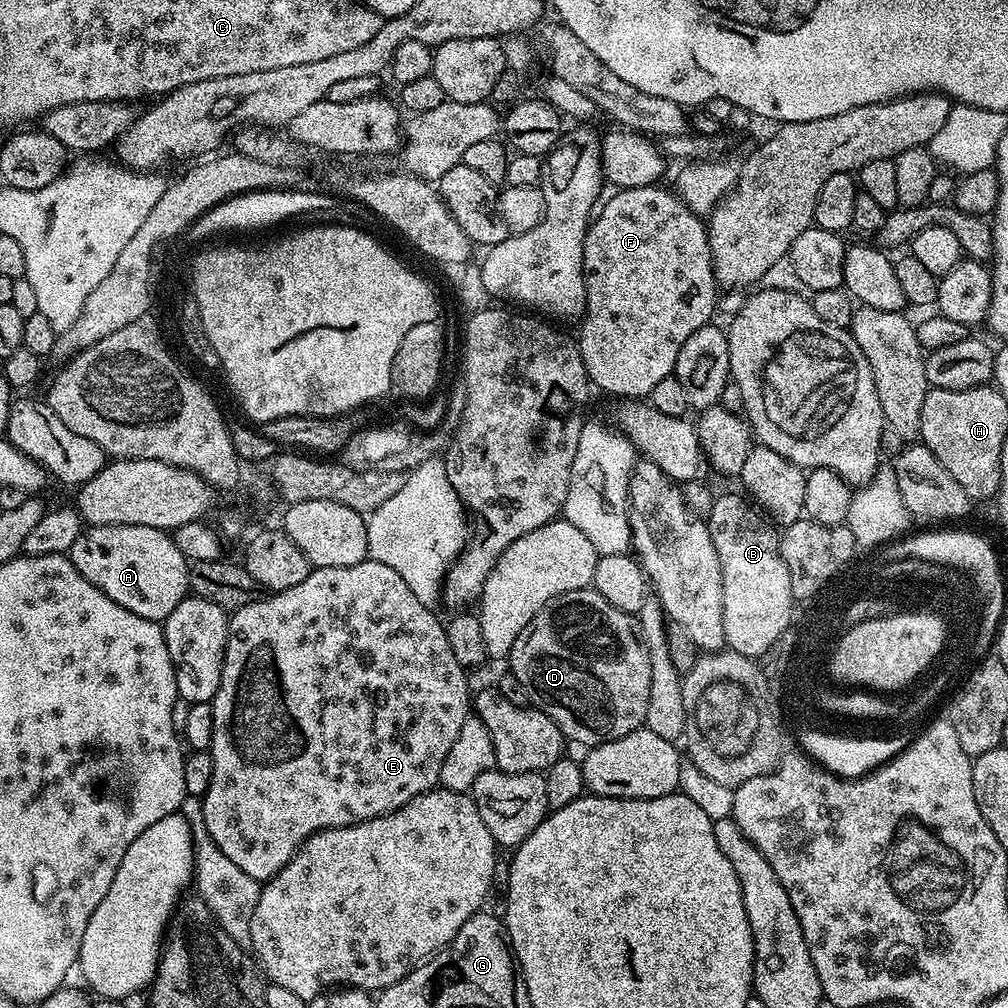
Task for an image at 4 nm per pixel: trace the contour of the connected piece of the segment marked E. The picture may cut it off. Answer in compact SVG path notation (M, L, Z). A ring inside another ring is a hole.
M371 558L358 562L354 566L342 566L341 568L312 568L308 577L302 582L298 582L298 586L290 586L290 590L282 590L281 592L273 592L258 598L254 602L250 602L246 606L235 609L228 617L228 641L226 642L226 650L224 651L224 665L222 666L222 682L218 686L218 694L211 702L212 717L214 718L214 734L212 735L211 754L214 762L214 772L210 778L210 788L206 790L206 794L202 797L204 804L204 814L206 828L209 830L211 838L217 844L219 850L226 854L230 861L239 869L244 870L246 874L259 882L267 882L290 862L290 858L300 849L301 844L316 832L321 832L327 828L345 828L351 824L357 824L363 820L369 820L375 816L381 816L387 812L398 810L402 806L406 806L406 802L410 802L418 794L430 792L440 783L440 771L442 770L442 761L446 758L446 754L450 754L450 746L454 746L454 742L458 738L458 730L462 730L462 722L466 722L466 718L470 715L470 692L468 696L468 676L469 673L458 662L458 658L454 658L454 650L450 650L450 642L446 638L446 627L435 616L433 609L427 604L418 602L418 598L414 594L414 590L410 590L410 586L406 586L406 582L402 582L402 574L390 570L390 566L386 566L382 562Z

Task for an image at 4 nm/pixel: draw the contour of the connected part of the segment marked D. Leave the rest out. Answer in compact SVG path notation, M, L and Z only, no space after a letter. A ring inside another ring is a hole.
M591 586L570 590L566 594L558 594L550 602L546 602L546 606L542 606L542 610L538 610L538 614L534 614L534 618L530 618L526 630L522 630L522 634L518 634L511 652L506 657L506 663L508 663L507 667L510 671L522 682L522 686L526 686L531 703L547 714L569 741L577 740L578 743L584 744L583 746L610 742L614 738L622 738L635 728L641 727L646 718L646 702L650 702L650 658L648 651L644 648L644 641L638 635L638 628L633 617L627 612L620 612L616 608L612 608L606 602L606 598L602 598L602 594L598 594Z

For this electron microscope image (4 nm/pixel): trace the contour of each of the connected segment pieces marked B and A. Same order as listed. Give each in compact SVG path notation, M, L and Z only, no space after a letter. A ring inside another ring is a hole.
M717 495L706 513L706 519L718 562L722 566L725 645L743 656L762 658L794 620L790 570L786 570L786 562L780 553L777 529L741 496Z
M92 526L74 542L72 565L98 590L102 590L118 606L126 606L142 618L163 622L189 595L188 566L190 561L178 550L165 529L154 526Z

